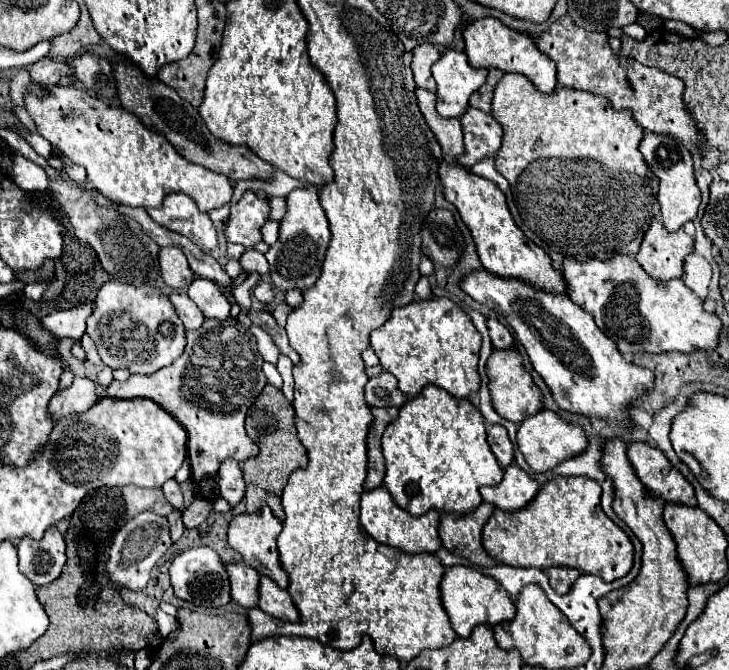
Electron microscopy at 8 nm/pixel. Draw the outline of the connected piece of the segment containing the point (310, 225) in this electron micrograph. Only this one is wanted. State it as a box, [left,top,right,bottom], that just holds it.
[265,186,331,290]

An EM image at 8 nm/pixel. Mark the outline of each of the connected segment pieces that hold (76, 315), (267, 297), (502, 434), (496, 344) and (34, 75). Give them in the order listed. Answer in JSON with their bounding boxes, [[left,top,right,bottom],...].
[[43,304,93,338],[253,282,273,304],[487,424,513,468],[487,318,515,348],[31,58,73,86]]

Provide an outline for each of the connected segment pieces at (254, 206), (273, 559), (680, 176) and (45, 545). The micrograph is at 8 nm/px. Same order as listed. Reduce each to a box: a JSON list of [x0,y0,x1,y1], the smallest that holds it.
[[225,192,269,250],[227,506,289,588],[639,132,701,232],[17,526,67,586]]

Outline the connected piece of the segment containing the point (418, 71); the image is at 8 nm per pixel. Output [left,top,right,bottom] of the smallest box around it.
[413,44,439,92]

